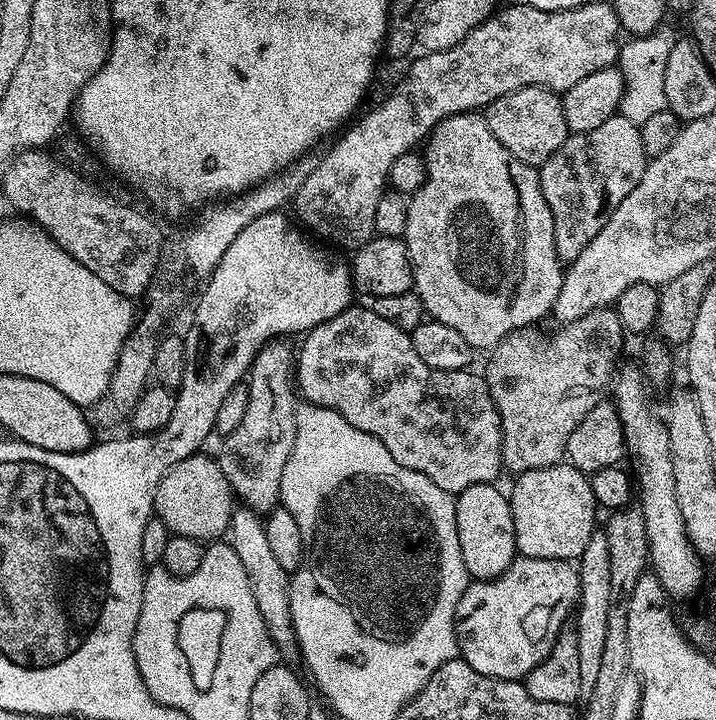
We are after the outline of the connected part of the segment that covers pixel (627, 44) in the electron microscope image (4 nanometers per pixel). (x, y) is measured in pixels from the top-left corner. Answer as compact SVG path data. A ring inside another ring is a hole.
M661 26L649 36L633 36L621 43L618 67L624 76L624 93L620 99L619 115L640 125L653 114L667 109L666 62L670 59L670 50L674 50L677 39L677 33L672 33L668 26Z

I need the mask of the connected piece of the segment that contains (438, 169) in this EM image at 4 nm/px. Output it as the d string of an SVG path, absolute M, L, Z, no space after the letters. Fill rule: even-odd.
M474 111L459 112L446 117L432 129L426 147L428 156L426 155L424 160L424 185L411 193L406 214L406 230L402 237L412 267L412 287L422 298L424 311L431 319L458 330L458 334L462 334L462 338L466 338L466 342L470 342L474 350L491 350L511 332L539 325L539 320L551 313L558 298L558 290L562 290L566 268L558 258L558 250L554 246L554 214L550 214L550 206L546 206L546 198L542 198L539 171L533 165L514 158L514 154L510 154L510 150L506 150L506 146L502 146L502 142L494 138L494 130L490 130L487 115Z

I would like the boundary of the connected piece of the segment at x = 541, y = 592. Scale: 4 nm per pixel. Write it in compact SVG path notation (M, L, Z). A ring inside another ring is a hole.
M517 555L512 565L500 576L495 576L492 580L476 580L469 583L468 589L462 594L462 598L456 607L456 647L459 659L465 660L478 674L486 674L490 678L502 678L503 680L523 681L525 676L530 674L540 662L542 662L554 646L558 634L569 623L574 609L580 599L580 574L575 563L567 560L551 560L550 558L530 558L529 556Z

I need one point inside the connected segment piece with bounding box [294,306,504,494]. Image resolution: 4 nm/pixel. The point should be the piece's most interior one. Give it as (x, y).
(443, 423)

